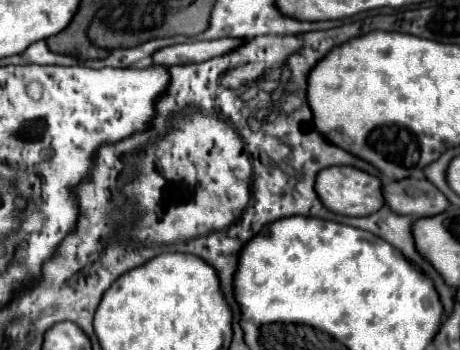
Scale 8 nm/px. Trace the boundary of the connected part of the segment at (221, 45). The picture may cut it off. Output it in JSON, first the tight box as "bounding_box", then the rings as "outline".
{"bounding_box":[152,39,242,65],"outline":[[[216,39],[216,41],[194,41],[194,43],[182,43],[182,45],[170,45],[164,49],[158,49],[152,55],[154,65],[188,65],[188,63],[200,63],[212,57],[218,57],[220,53],[228,53],[228,49],[234,49],[242,41],[228,41],[228,39]]]}

